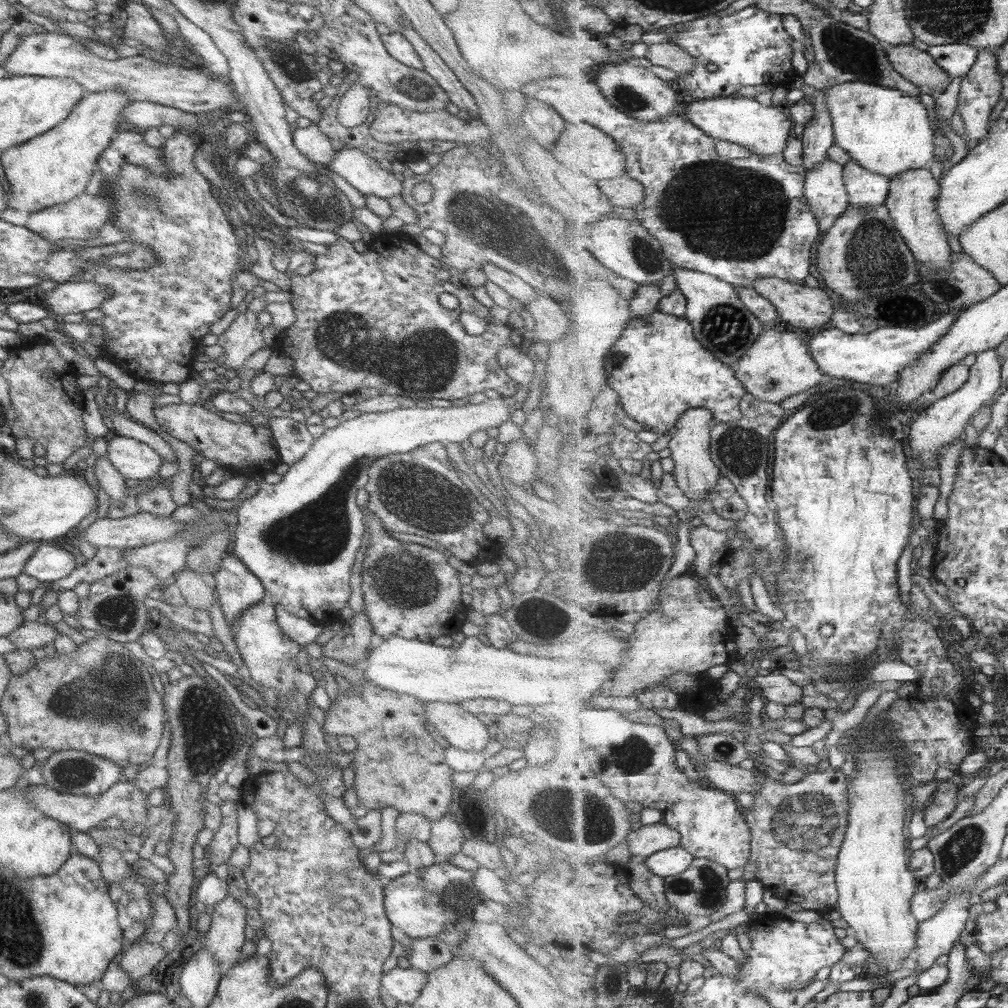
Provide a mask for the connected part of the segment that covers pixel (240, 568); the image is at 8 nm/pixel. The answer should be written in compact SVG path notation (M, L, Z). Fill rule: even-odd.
M226 553L221 557L220 563L218 564L218 569L212 574L214 587L217 595L217 602L221 605L221 610L223 612L226 624L229 626L231 632L233 632L230 626L236 621L239 613L246 609L251 603L256 603L262 601L264 598L263 586L261 586L261 581L254 575L251 571L246 569L246 566L237 558L233 553Z

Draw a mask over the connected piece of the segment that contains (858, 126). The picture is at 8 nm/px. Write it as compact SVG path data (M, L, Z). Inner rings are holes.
M842 82L829 88L825 102L830 106L834 120L836 143L847 150L858 163L877 174L887 175L890 179L910 168L928 167L935 156L936 133L931 128L929 110L921 98L909 96L895 87L872 82Z

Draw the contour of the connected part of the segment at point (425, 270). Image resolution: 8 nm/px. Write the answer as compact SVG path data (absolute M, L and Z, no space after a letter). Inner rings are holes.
M388 232L375 236L364 253L357 253L351 243L341 237L326 247L329 248L327 253L315 255L313 271L304 276L290 276L289 304L295 321L269 346L271 352L291 358L291 375L308 384L314 393L321 394L353 394L360 388L372 388L379 394L399 396L400 399L443 398L451 401L469 397L475 392L495 390L502 398L512 398L516 383L507 377L495 360L499 348L513 347L509 340L512 328L508 324L493 324L489 320L489 310L479 304L466 287L454 287L449 281L437 279L435 272L440 269L439 261L421 251L403 233ZM443 292L457 297L457 308L446 310L439 305L438 296ZM461 312L486 321L483 333L468 336L459 322Z

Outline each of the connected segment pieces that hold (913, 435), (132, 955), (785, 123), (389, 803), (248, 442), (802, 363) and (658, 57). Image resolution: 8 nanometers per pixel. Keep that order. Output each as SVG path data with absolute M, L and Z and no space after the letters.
M987 350L977 356L977 363L971 367L970 380L957 392L951 393L945 398L939 399L912 422L910 432L907 437L909 451L912 455L913 464L920 464L922 473L917 477L921 483L929 486L940 487L942 476L939 466L939 451L943 447L951 445L951 441L965 438L965 428L972 422L972 418L977 412L997 394L1001 388L1001 364L998 351Z
M140 939L123 953L116 966L124 970L134 981L149 974L165 955L161 944L151 944Z
M743 97L697 99L682 108L682 113L695 126L716 139L731 141L750 148L757 154L779 154L791 138L794 121L785 106L765 106L761 102Z
M363 681L351 685L350 691L339 690L338 696L331 702L329 711L324 713L323 730L331 736L348 736L357 743L352 750L351 766L358 806L367 810L381 810L391 807L398 813L419 814L429 823L437 821L448 813L451 803L452 780L451 767L444 761L444 749L432 739L432 732L425 727L424 703L408 694L391 692L377 688L374 684Z
M165 404L153 407L154 419L169 436L184 442L202 458L214 461L232 474L241 474L251 479L255 474L264 476L278 464L278 456L271 432L265 427L232 423L218 417L207 405Z
M779 327L771 330L767 328L738 363L738 370L735 372L737 378L749 393L764 401L781 402L789 396L817 386L823 379L823 372L819 370L819 364L811 356L809 345L802 336Z
M674 42L654 43L647 47L645 58L653 65L676 70L678 78L690 73L690 70L693 70L695 66L696 58L691 56L685 48Z

